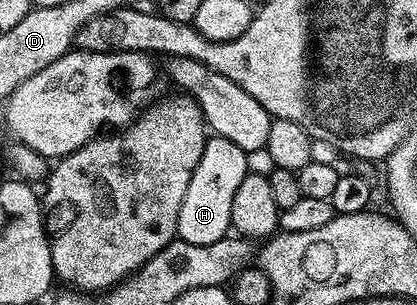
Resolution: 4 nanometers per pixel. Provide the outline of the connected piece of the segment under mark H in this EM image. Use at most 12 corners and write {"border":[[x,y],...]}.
{"border":[[214,134],[200,154],[177,239],[208,246],[231,231],[244,149]]}

